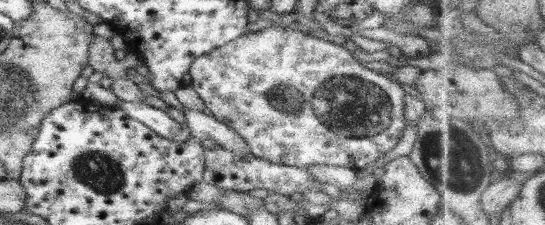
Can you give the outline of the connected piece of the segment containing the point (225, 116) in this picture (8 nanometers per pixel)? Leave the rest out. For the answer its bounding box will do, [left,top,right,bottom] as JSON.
[188,26,408,170]

